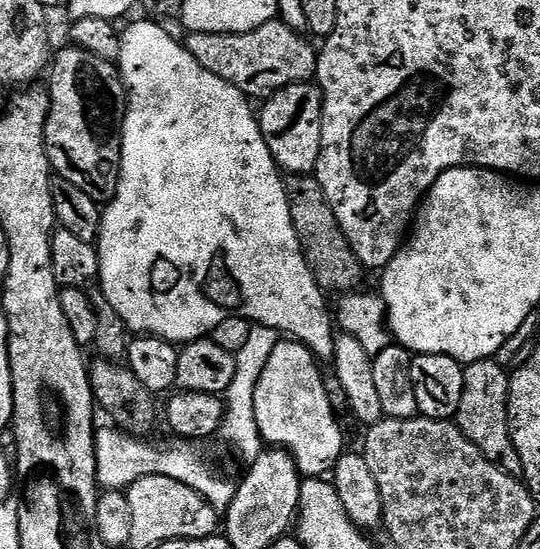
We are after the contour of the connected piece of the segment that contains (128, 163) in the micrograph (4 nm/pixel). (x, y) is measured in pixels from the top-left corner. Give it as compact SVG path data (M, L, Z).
M151 18L142 19L136 24L129 25L127 29L125 27L122 29L121 54L117 61L119 75L123 78L123 87L126 88L129 97L129 107L127 117L123 119L123 157L119 171L119 185L111 203L106 205L103 225L97 241L98 283L103 289L109 306L113 306L117 314L121 314L121 318L132 333L156 336L176 346L191 344L195 340L210 337L214 329L221 322L225 322L229 314L271 312L270 327L281 334L286 334L290 339L299 340L312 352L316 360L334 361L337 332L333 327L333 312L330 307L327 309L328 297L313 278L303 257L297 230L289 214L287 185L273 154L269 154L269 146L265 146L265 138L261 134L256 109L251 109L252 101L244 92L237 90L237 86L225 82L225 78L217 78L217 74L209 74L209 70L205 70L205 66L201 66L201 62L197 62L197 58L189 54L186 46L180 41L178 44L163 29L166 27L162 23Z

